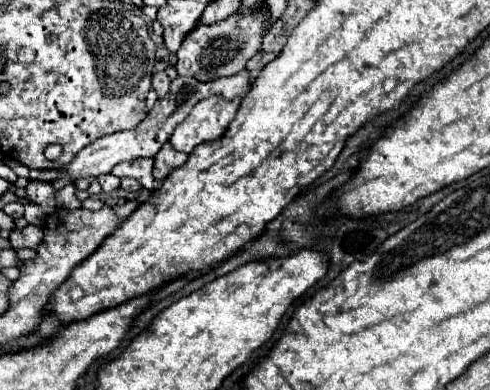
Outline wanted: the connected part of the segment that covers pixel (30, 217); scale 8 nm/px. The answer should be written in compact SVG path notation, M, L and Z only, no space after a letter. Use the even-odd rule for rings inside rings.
M33 201L25 203L25 215L23 217L25 217L27 223L35 223L35 225L43 225L45 223L43 209L37 203L33 203Z

